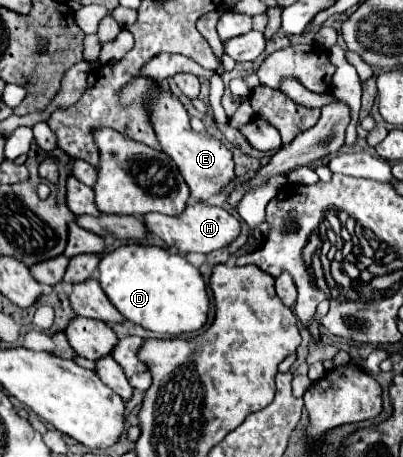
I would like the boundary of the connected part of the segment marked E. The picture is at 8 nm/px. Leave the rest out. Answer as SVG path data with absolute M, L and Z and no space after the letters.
M145 77L135 79L133 83L129 83L129 87L125 87L125 91L121 91L121 99L129 105L135 97L139 95L147 95L151 97L149 109L151 109L151 117L153 117L153 127L157 133L157 139L163 147L163 151L175 161L177 169L181 171L185 183L191 189L191 197L195 201L207 201L211 195L221 193L229 181L235 179L235 171L233 171L233 157L231 151L217 139L213 139L209 133L197 133L191 129L189 125L189 115L187 109L181 105L181 101L171 93L161 93L159 89L153 87L153 83Z

